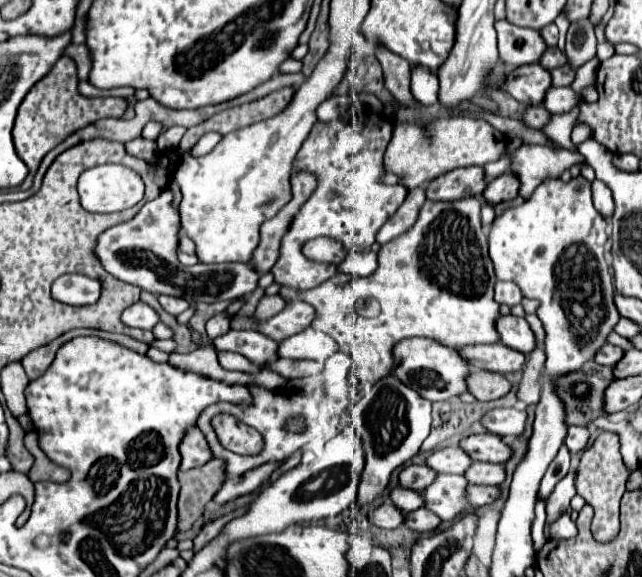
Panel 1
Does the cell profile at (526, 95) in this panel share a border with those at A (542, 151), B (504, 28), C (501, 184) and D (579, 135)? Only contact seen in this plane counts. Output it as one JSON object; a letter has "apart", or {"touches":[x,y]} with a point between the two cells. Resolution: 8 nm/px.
{"A":"apart","B":{"touches":[524,64]},"C":"apart","D":"apart"}

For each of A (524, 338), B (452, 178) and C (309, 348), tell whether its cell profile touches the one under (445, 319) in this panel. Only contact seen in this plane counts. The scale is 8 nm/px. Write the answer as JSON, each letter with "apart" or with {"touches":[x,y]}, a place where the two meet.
{"A":{"touches":[496,328]},"B":{"touches":[454,200]},"C":{"touches":[334,340]}}

